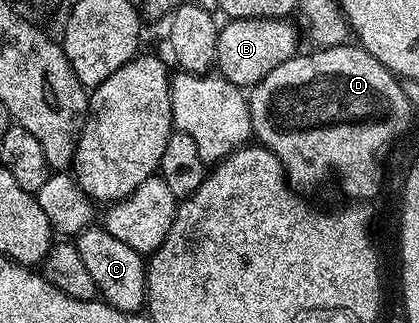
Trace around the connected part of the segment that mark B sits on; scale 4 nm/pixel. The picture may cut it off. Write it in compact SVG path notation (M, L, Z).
M235 17L227 20L218 30L216 43L216 69L222 77L239 87L253 87L257 85L268 71L276 71L280 63L292 59L299 52L298 33L289 25L290 21L280 17Z

